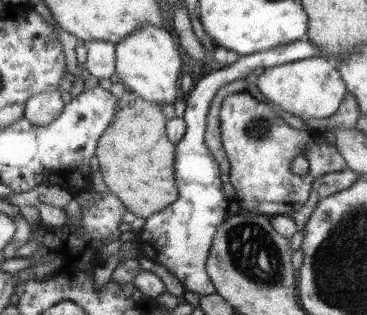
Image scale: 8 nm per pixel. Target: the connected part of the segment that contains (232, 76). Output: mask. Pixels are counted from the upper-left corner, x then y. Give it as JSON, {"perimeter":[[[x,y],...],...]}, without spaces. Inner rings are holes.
{"perimeter":[[[308,38],[283,45],[274,49],[256,52],[250,55],[240,55],[239,60],[227,68],[207,69],[200,79],[197,79],[191,90],[186,90],[186,109],[182,119],[186,121],[186,131],[177,143],[177,155],[174,160],[174,172],[179,188],[178,199],[161,212],[145,219],[145,225],[137,232],[134,242],[140,251],[140,257],[167,268],[185,290],[194,292],[199,297],[216,294],[211,280],[205,270],[213,237],[227,216],[227,196],[221,190],[223,182],[215,158],[206,144],[203,144],[205,134],[205,118],[215,93],[226,84],[247,77],[257,68],[271,68],[296,62],[296,60],[321,57],[322,50],[312,44]]]}

